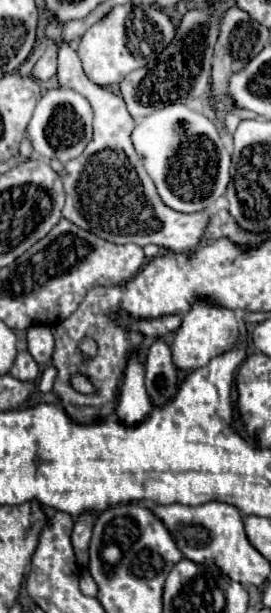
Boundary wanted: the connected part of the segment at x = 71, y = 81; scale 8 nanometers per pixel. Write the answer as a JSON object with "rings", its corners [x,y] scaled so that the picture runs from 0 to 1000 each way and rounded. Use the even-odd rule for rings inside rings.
{"rings":[[[247,70],[218,73],[210,129],[225,142],[284,148],[343,175],[343,227],[284,259],[232,269],[232,354],[284,370],[432,400],[498,396],[535,403],[542,396],[572,396],[579,403],[616,403],[638,413],[705,413],[742,396],[779,351],[764,344],[690,351],[601,334],[557,289],[528,276],[520,256],[498,250],[483,233],[498,197],[469,184],[454,158],[328,132],[284,86]]]}

